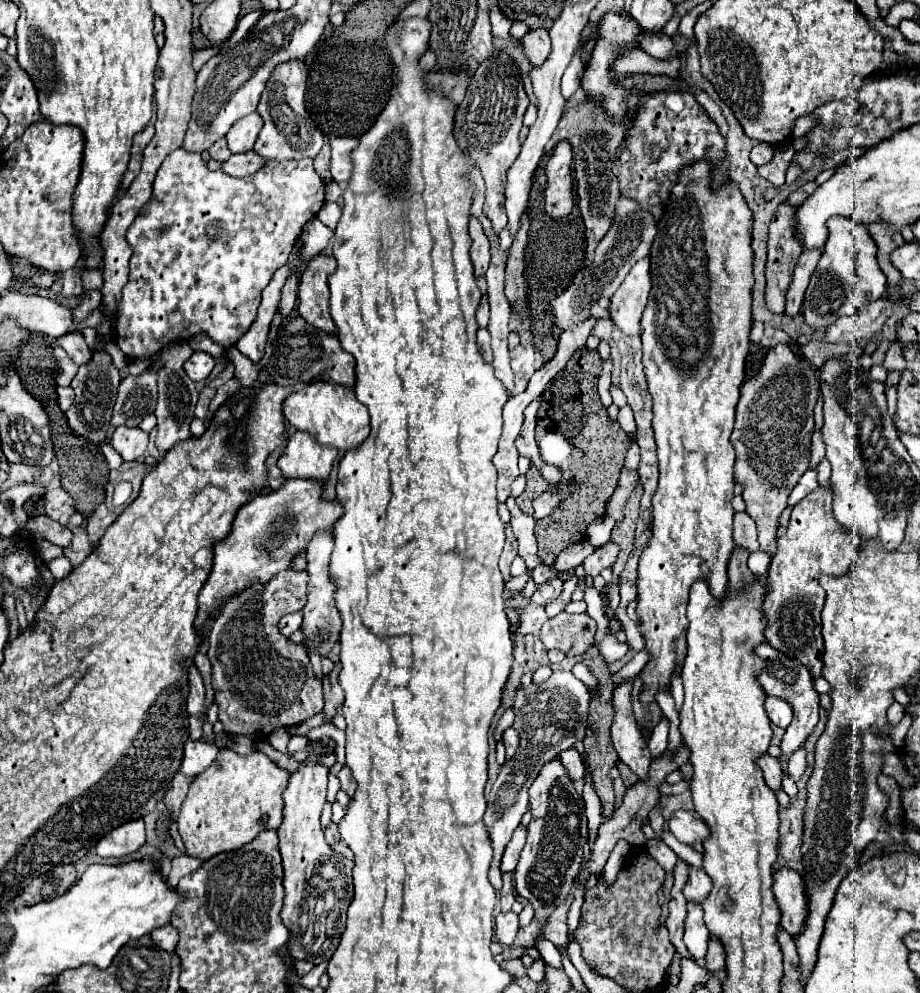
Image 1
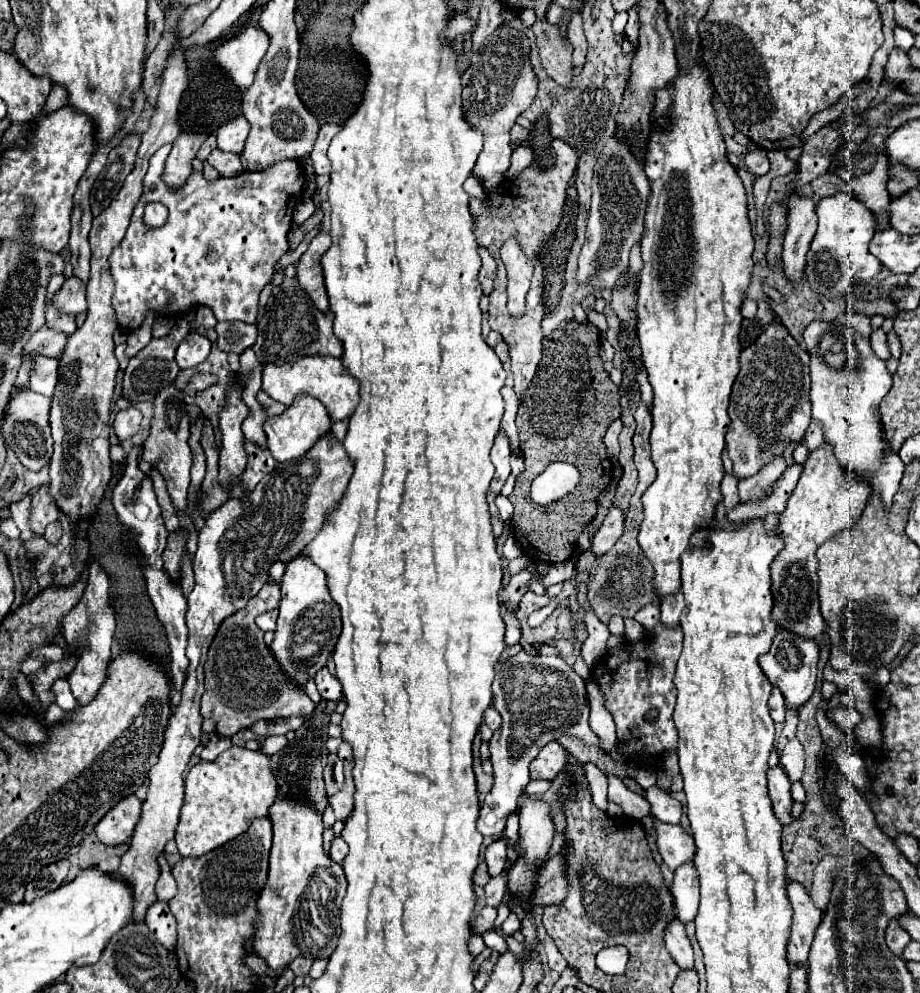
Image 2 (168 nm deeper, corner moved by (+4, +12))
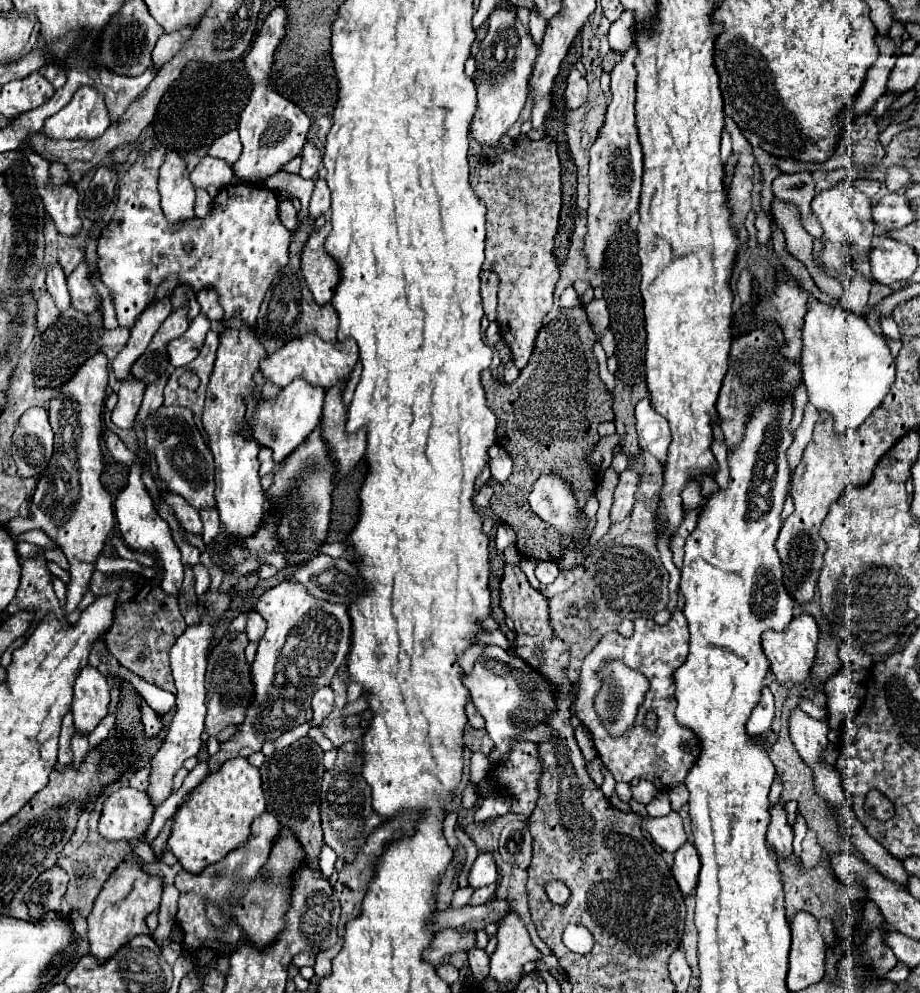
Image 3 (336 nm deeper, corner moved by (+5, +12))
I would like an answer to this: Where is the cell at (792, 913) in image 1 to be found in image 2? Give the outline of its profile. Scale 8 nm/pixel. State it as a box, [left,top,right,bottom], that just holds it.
[786,880,822,964]

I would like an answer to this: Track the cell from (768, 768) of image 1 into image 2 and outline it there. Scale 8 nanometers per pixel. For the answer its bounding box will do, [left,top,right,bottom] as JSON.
[768,766,792,824]

